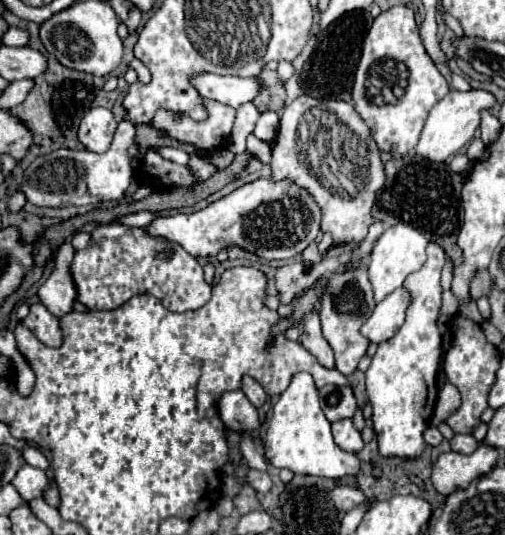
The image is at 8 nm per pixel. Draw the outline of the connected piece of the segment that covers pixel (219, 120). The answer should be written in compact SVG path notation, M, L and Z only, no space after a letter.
M203 99L203 107L207 111L205 121L193 121L185 113L175 113L175 111L169 111L169 109L157 109L157 113L155 113L155 117L151 119L149 125L155 127L157 131L163 131L165 135L169 135L171 139L175 139L179 143L187 143L187 145L197 147L197 155L203 157L209 151L219 151L219 149L227 147L229 135L231 135L233 123L235 123L235 109L233 107L223 105L219 101L213 101L213 99Z

